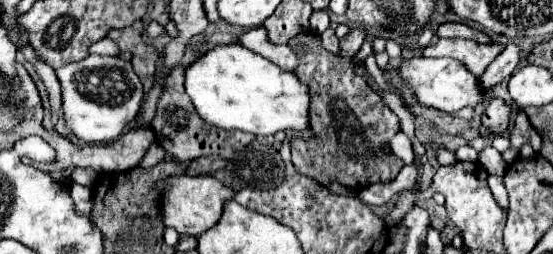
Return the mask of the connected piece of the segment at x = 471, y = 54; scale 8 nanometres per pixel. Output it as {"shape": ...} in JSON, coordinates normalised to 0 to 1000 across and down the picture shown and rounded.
{"shape":[[[790,154],[783,177],[765,193],[765,224],[819,224],[844,256],[855,287],[870,295],[881,280],[881,256],[913,193],[910,169],[863,169],[852,154]]]}

